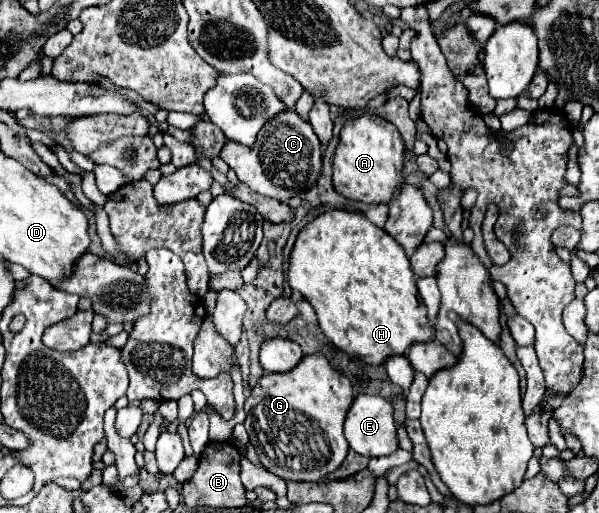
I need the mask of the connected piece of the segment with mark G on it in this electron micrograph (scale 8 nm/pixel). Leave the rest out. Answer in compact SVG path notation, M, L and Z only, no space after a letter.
M268 336L262 340L260 364L264 372L272 374L264 374L246 398L244 428L268 472L284 480L318 482L332 474L348 454L342 424L354 394L350 380L334 370L322 352L302 356L302 348L290 338Z

